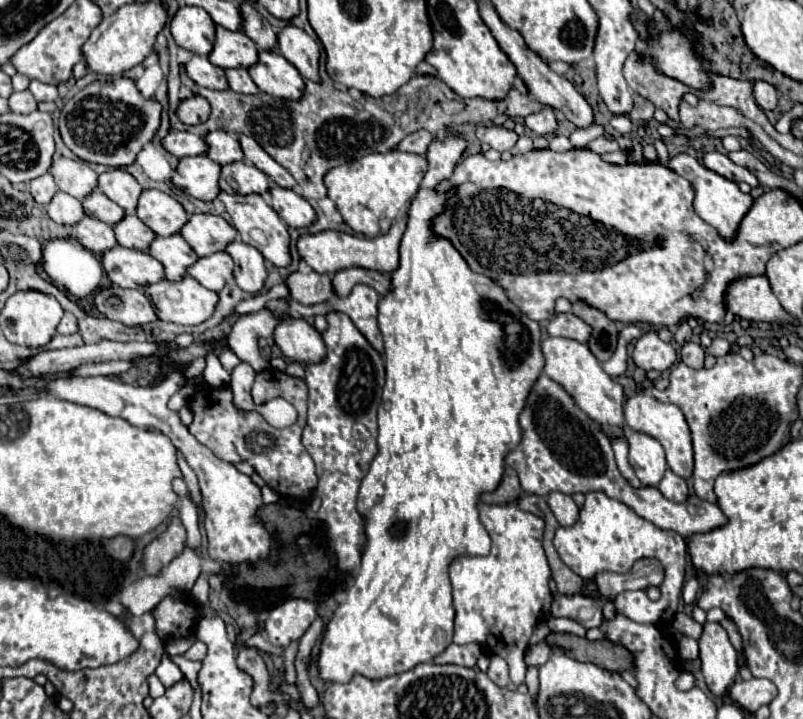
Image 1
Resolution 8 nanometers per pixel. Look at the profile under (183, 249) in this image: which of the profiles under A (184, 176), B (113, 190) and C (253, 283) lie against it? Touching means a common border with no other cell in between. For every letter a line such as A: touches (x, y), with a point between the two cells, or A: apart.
A: apart
B: apart
C: apart

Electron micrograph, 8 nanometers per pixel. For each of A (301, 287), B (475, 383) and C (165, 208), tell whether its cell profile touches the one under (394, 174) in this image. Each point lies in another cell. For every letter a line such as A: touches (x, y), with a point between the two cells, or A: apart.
A: apart
B: touches (422, 178)
C: apart

